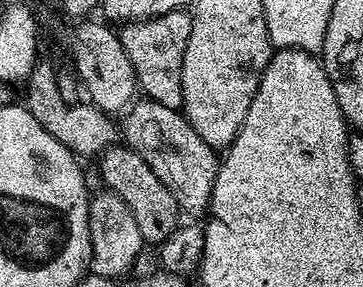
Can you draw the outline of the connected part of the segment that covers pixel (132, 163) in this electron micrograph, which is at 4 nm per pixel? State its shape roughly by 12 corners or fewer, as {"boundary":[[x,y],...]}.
{"boundary":[[132,148],[97,160],[105,186],[160,245],[180,226],[168,185]]}

